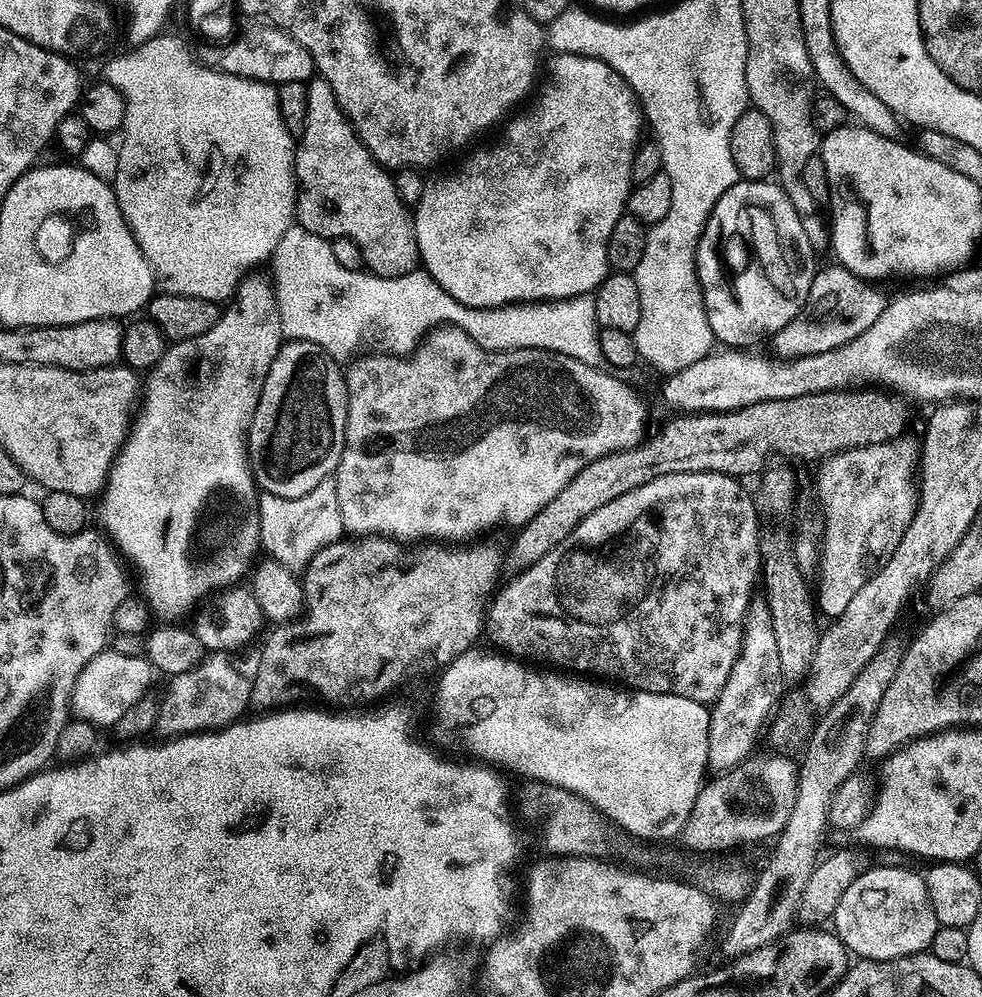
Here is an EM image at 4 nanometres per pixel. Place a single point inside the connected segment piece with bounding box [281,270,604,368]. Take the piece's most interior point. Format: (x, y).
(395, 315)

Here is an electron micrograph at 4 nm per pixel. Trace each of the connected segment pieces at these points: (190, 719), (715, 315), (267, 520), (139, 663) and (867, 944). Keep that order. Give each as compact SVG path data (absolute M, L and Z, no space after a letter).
M209 651L190 670L171 677L166 696L158 706L158 728L169 737L207 732L235 724L252 704L252 679L231 660L227 651Z
M740 178L737 179L734 186L730 186L730 190L726 190L726 194L722 194L722 198L718 198L718 202L706 222L704 233L701 234L700 241L696 247L696 276L700 279L700 293L704 299L708 325L713 337L719 343L720 340L724 343L721 345L727 346L732 350L751 349L759 342L760 335L775 337L782 330L782 326L786 326L786 322L793 320L802 310L802 306L810 294L810 286L814 282L818 271L816 256L812 253L812 240L808 237L808 232L804 228L807 228L805 221L800 219L799 214L796 213L794 206L790 202L790 198L785 194L779 183L769 182L768 180L745 180Z
M329 478L318 482L310 494L297 500L287 502L261 503L258 508L260 519L260 548L271 559L277 560L293 570L303 570L318 554L320 548L333 544L345 535L346 529L342 522L342 510L338 502L338 490L335 479Z
M105 650L88 662L74 686L71 711L81 720L97 726L114 726L138 698L149 695L154 669L147 656L130 657L127 654Z
M869 867L867 870L861 872L857 880L850 882L846 894L842 894L838 906L830 913L830 920L836 923L834 925L834 931L839 936L841 942L844 943L845 948L848 949L853 957L874 960L896 959L906 955L918 955L925 950L931 949L932 939L934 938L938 925L934 918L934 906L930 906L930 894L926 894L926 882L924 881L923 875L919 871L917 873L911 872L908 868L871 868Z

